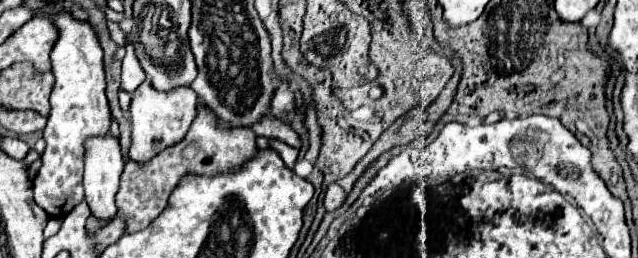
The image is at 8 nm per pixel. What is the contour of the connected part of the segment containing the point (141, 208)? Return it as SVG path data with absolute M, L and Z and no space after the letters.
M200 102L200 112L188 130L184 142L160 152L148 164L136 164L132 160L126 162L124 174L120 180L120 190L116 194L118 216L124 216L128 222L128 232L140 232L148 228L148 224L166 208L168 196L172 194L174 186L186 172L196 172L204 176L224 174L224 172L238 172L248 160L256 156L256 134L248 128L226 130L218 124L216 116L212 116L210 108Z

